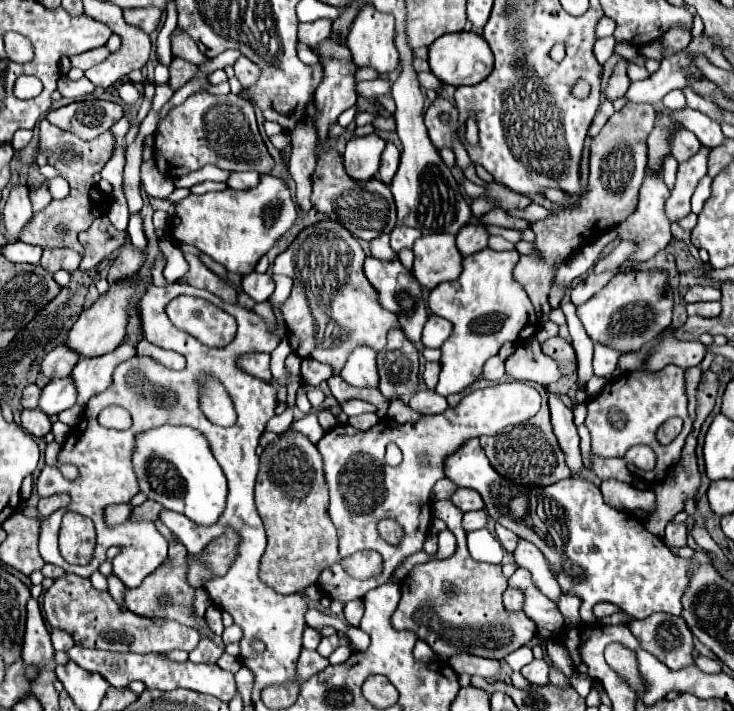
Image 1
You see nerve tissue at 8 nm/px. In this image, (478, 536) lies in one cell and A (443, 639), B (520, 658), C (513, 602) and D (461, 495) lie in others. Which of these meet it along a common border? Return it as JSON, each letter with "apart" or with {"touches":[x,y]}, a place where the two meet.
{"A":{"touches":[475,558]},"B":"apart","C":"apart","D":"apart"}

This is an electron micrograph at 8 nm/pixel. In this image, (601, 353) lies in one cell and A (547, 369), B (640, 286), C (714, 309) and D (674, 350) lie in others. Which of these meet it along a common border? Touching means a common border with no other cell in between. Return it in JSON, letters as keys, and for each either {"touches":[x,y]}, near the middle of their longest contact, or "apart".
{"A":"apart","B":{"touches":[609,346]},"C":"apart","D":"apart"}

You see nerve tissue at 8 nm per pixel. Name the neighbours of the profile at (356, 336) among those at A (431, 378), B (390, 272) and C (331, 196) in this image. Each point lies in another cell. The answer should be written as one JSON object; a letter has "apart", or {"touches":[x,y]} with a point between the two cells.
{"A":"apart","B":{"touches":[378,294]},"C":{"touches":[343,227]}}

